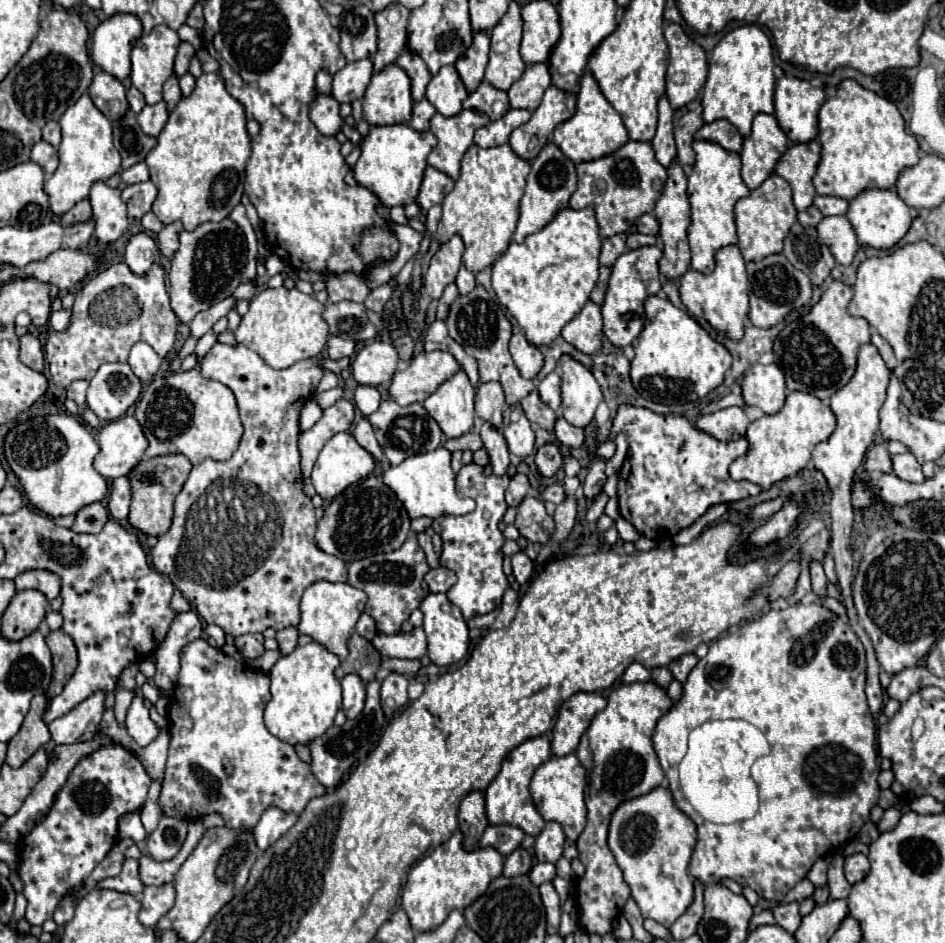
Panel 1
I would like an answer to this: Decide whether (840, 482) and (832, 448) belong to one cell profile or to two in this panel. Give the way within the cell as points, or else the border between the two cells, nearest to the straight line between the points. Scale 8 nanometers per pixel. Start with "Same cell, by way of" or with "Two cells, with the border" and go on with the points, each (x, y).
Same cell, by way of (842, 467)

